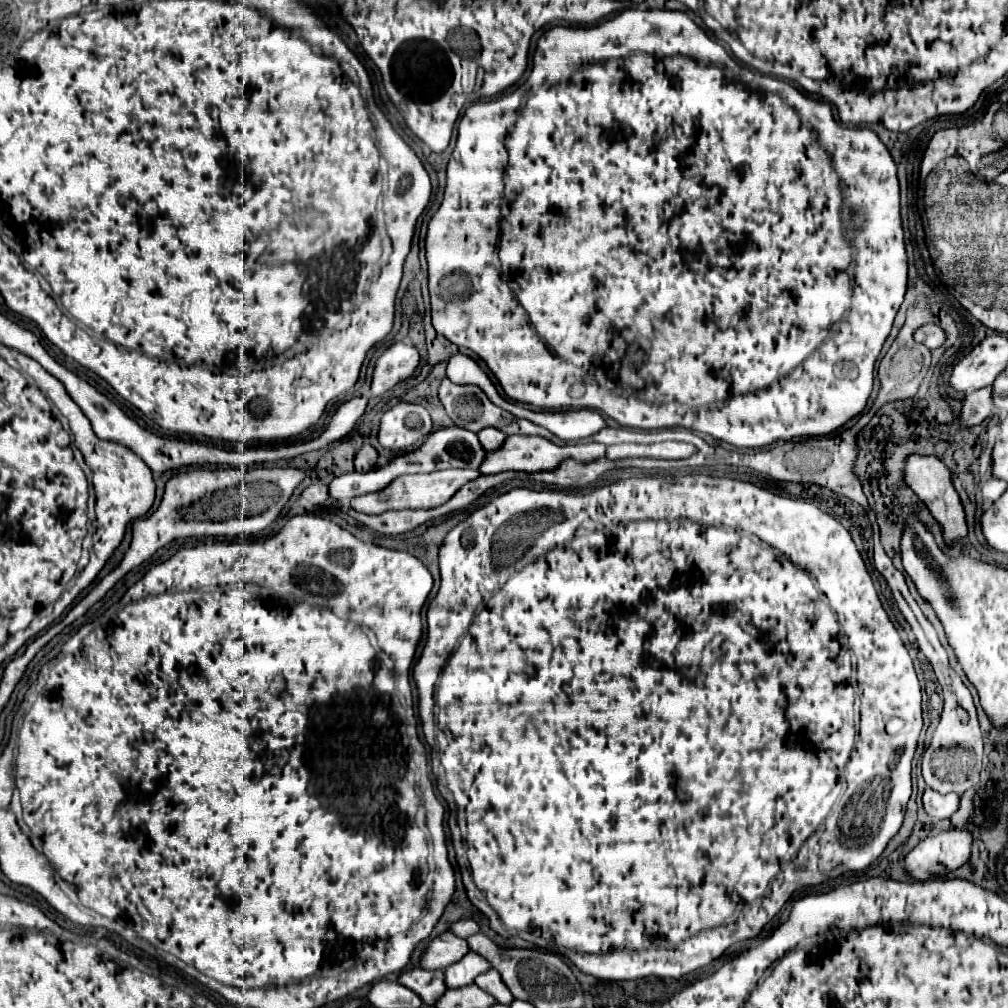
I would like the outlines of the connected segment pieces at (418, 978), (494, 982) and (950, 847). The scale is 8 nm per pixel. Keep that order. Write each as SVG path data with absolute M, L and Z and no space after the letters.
M413 968L407 970L399 976L399 982L411 990L415 990L421 1000L429 1006L433 1006L439 996L443 996L443 992L447 990L445 980L443 980L443 970L423 970L423 968Z
M489 970L489 972L485 972L483 976L477 976L475 978L475 984L479 986L479 988L483 988L485 992L489 992L493 998L497 998L501 1004L511 1004L511 1000L515 1000L513 996L511 996L511 992L509 992L509 988L503 984L503 980L499 978L499 972L495 972L495 970Z
M943 830L921 840L907 854L905 868L917 880L943 876L969 860L971 846L973 836L967 830Z

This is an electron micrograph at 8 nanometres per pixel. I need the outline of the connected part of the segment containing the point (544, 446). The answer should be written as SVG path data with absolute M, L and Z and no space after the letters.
M509 436L505 440L505 444L495 450L495 452L487 452L483 464L481 464L481 474L499 474L499 472L507 472L507 470L515 470L515 472L547 472L547 470L555 470L559 468L559 464L565 458L575 458L579 462L593 462L599 458L605 458L605 446L591 442L591 444L565 444L565 446L557 446L547 438L541 436Z

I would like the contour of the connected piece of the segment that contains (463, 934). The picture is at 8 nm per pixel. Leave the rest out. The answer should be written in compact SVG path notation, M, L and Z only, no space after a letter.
M459 920L453 924L453 934L457 934L459 938L467 938L481 932L481 926L475 920Z

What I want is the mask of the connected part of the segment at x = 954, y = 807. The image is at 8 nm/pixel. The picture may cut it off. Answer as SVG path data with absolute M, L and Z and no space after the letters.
M925 790L923 794L923 806L933 822L949 820L959 810L959 796L957 794L939 794L933 790Z

